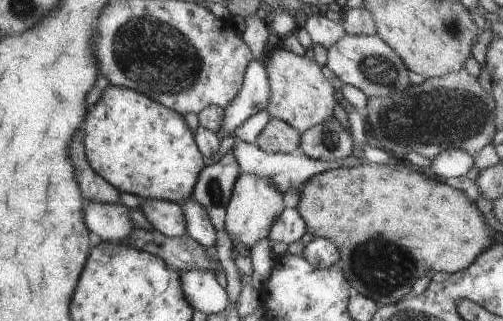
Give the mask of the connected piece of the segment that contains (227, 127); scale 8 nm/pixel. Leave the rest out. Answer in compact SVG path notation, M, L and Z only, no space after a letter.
M254 58L245 71L242 89L230 105L224 107L222 129L216 133L216 137L220 141L225 137L232 137L234 131L249 117L266 110L268 101L270 101L270 83L268 83L268 71L264 65L264 58Z

